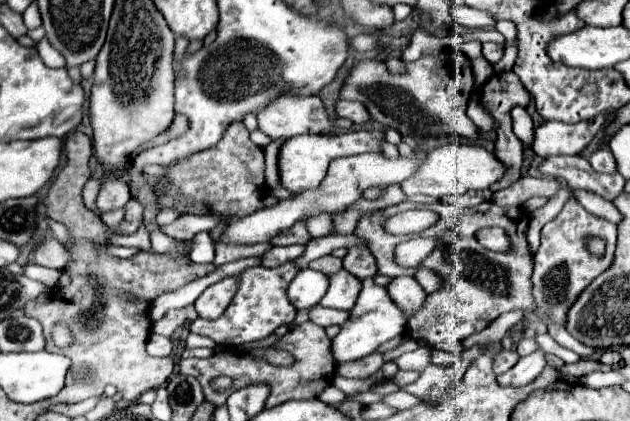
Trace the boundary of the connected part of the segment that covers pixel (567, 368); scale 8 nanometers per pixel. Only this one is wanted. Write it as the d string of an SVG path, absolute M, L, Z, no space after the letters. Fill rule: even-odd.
M582 359L574 364L564 364L559 368L556 368L561 374L571 376L583 376L591 371L609 372L612 370L612 366L608 364L602 364L593 360Z

